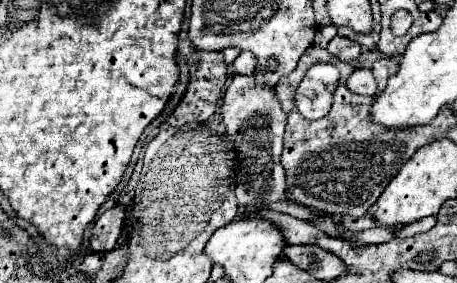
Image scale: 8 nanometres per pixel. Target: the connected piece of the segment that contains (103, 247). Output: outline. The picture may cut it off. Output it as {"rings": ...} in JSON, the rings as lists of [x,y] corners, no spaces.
{"rings":[[[112,207],[104,211],[92,227],[92,237],[90,237],[90,249],[94,253],[106,253],[118,247],[118,241],[122,239],[124,231],[124,209],[122,207]]]}

